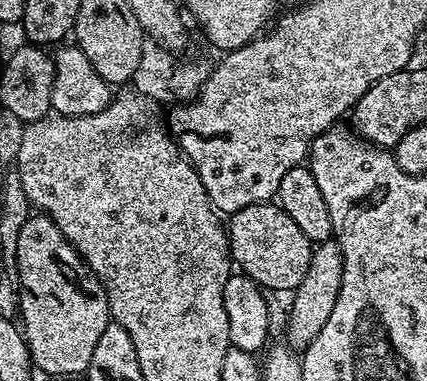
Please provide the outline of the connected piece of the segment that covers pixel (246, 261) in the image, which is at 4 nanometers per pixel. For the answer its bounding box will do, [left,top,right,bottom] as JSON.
[226,202,314,292]

